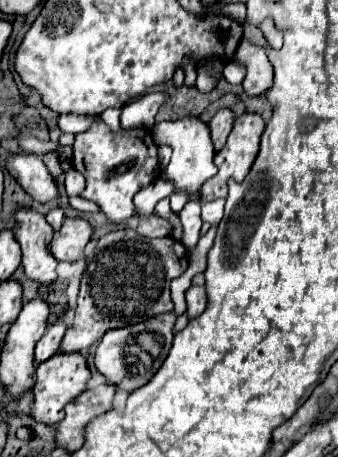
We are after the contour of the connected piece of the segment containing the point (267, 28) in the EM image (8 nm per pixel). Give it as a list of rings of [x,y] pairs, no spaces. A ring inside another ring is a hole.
[[[266,18],[262,24],[258,24],[258,28],[260,28],[260,30],[262,30],[262,34],[266,36],[266,42],[268,42],[268,46],[270,46],[270,48],[278,50],[278,48],[282,46],[282,32],[274,26],[274,20]]]

